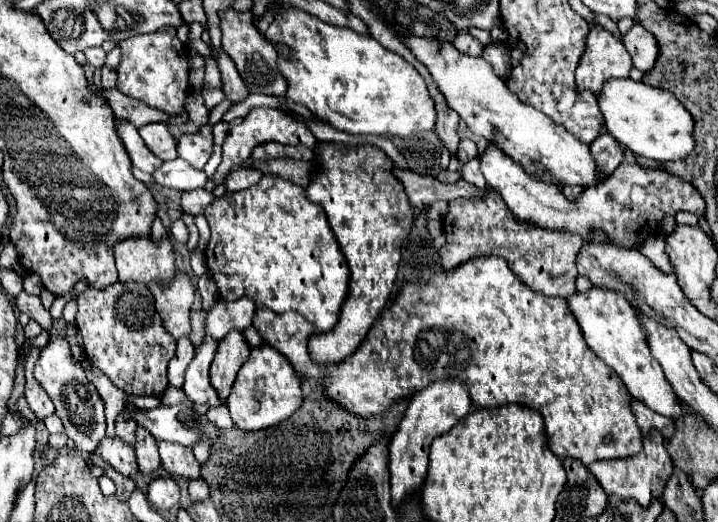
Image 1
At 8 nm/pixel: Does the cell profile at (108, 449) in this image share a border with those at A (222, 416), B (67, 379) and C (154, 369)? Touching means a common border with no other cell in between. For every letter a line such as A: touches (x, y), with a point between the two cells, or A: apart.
A: apart
B: touches (97, 444)
C: apart

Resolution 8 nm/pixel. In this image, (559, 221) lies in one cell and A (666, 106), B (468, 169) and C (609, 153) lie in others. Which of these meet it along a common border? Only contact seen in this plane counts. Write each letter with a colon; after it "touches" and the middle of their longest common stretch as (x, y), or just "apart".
A: touches (628, 149)
B: touches (482, 172)
C: touches (617, 167)

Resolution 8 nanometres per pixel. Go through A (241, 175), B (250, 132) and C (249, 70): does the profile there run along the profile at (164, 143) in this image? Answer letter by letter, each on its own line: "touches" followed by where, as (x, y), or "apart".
A: apart
B: apart
C: apart

